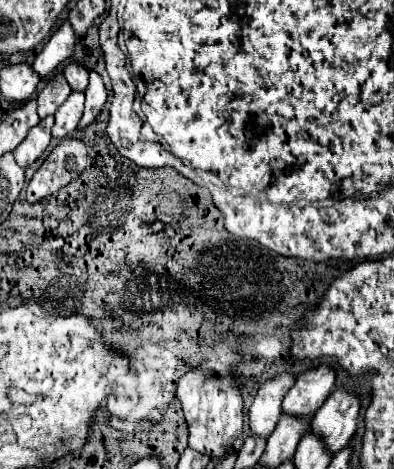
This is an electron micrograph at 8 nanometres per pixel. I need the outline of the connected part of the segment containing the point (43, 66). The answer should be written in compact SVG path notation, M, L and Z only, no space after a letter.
M66 21L44 45L44 49L36 55L32 69L38 73L40 79L50 77L52 73L56 73L56 69L74 55L74 31L70 27L70 23Z

